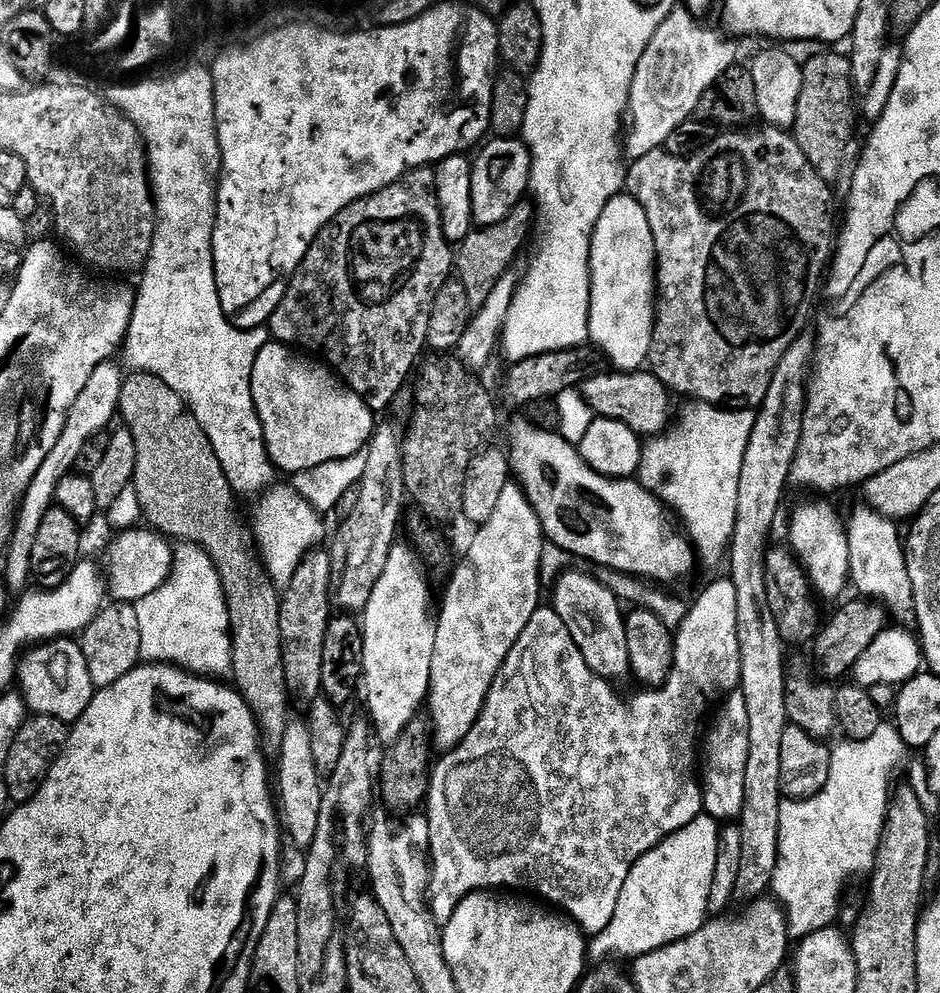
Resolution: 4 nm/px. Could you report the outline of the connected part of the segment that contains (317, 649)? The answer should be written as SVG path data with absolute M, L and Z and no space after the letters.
M313 550L304 557L294 578L282 592L283 668L289 695L310 706L323 693L322 662L326 646L326 630L334 615L334 565L324 550Z

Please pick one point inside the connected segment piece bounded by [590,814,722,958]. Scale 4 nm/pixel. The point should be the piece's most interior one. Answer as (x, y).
(665, 898)

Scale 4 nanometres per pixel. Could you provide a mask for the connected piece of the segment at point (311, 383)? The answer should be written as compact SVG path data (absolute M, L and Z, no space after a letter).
M274 346L266 354L260 355L253 372L253 398L264 427L268 453L281 473L310 471L322 467L324 463L335 465L338 460L348 460L361 451L360 456L369 447L374 429L374 413L368 401L352 391L331 368L297 354L291 347Z

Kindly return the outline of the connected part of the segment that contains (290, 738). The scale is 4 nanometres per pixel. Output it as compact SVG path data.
M290 718L287 722L286 732L283 735L283 745L278 753L278 778L276 788L278 802L284 823L284 828L297 847L297 851L306 852L314 842L314 836L318 832L321 810L324 807L322 801L322 777L316 770L314 750L312 750L312 736L309 721L302 718Z

